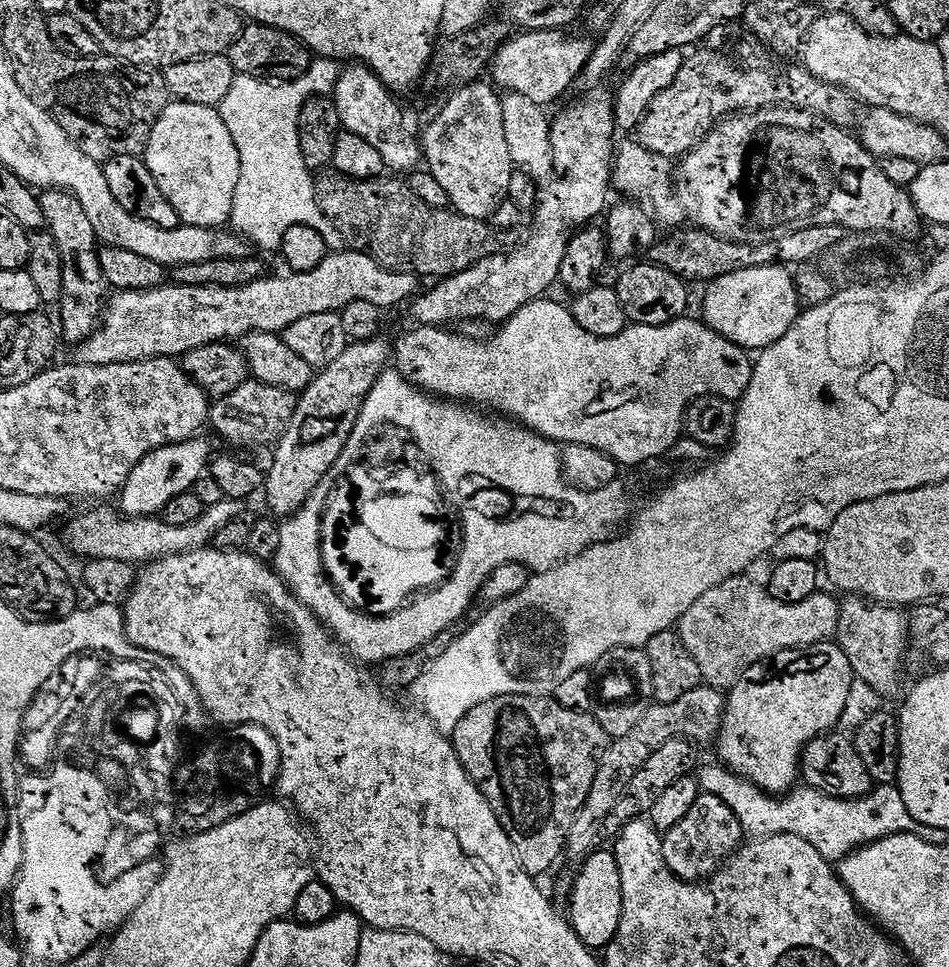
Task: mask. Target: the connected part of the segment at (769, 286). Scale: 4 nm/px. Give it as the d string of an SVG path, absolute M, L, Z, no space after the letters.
M785 265L754 266L727 273L707 285L703 323L722 339L745 350L763 350L792 329L802 311L793 273Z

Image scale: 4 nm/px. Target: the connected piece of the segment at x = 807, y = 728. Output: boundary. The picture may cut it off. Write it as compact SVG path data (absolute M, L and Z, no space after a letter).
M821 642L808 648L780 652L750 666L726 692L718 735L714 740L716 752L720 755L719 763L765 794L787 793L797 783L798 763L804 748L811 740L835 729L832 727L839 722L848 704L848 678L848 659L836 642Z

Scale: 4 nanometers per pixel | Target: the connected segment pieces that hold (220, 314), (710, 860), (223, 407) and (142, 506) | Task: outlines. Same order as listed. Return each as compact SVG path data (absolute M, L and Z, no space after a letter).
M337 250L338 252L325 255L324 261L318 266L314 266L309 272L292 272L288 276L271 276L265 275L263 278L252 281L246 285L236 285L233 288L222 288L218 285L178 285L175 282L169 283L169 288L144 288L141 287L135 292L115 293L116 297L107 301L106 307L102 313L102 323L97 327L96 331L88 337L88 339L80 342L75 349L75 359L82 364L93 364L94 366L110 366L112 363L140 364L141 361L156 359L159 356L183 358L188 352L198 350L207 344L219 344L224 341L236 342L245 336L249 336L251 332L267 332L269 334L283 334L288 327L294 322L298 322L298 318L310 318L310 314L326 314L327 312L339 313L340 309L345 308L350 302L370 302L375 308L387 310L395 304L411 301L417 295L418 283L417 277L410 273L396 273L388 269L384 269L374 258L366 253L351 252L345 250Z
M697 795L694 806L682 822L663 833L659 841L658 851L663 867L677 880L685 882L699 882L711 876L733 851L732 826L733 812L723 801L716 796Z
M245 382L240 388L234 389L232 393L219 397L212 408L212 428L228 444L236 448L256 448L259 444L271 445L279 437L280 433L290 422L294 400L289 393L281 388L266 386L259 382Z
M196 438L160 447L160 449L146 455L131 470L118 494L118 501L120 500L119 509L128 518L153 517L161 513L172 499L191 491L198 475L205 470L204 465L200 464L200 456L196 456Z

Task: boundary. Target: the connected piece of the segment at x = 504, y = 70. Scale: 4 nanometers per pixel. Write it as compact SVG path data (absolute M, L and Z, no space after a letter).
M557 30L525 31L513 37L496 52L490 65L491 79L499 88L526 98L540 107L558 99L587 69L592 57L593 41Z

